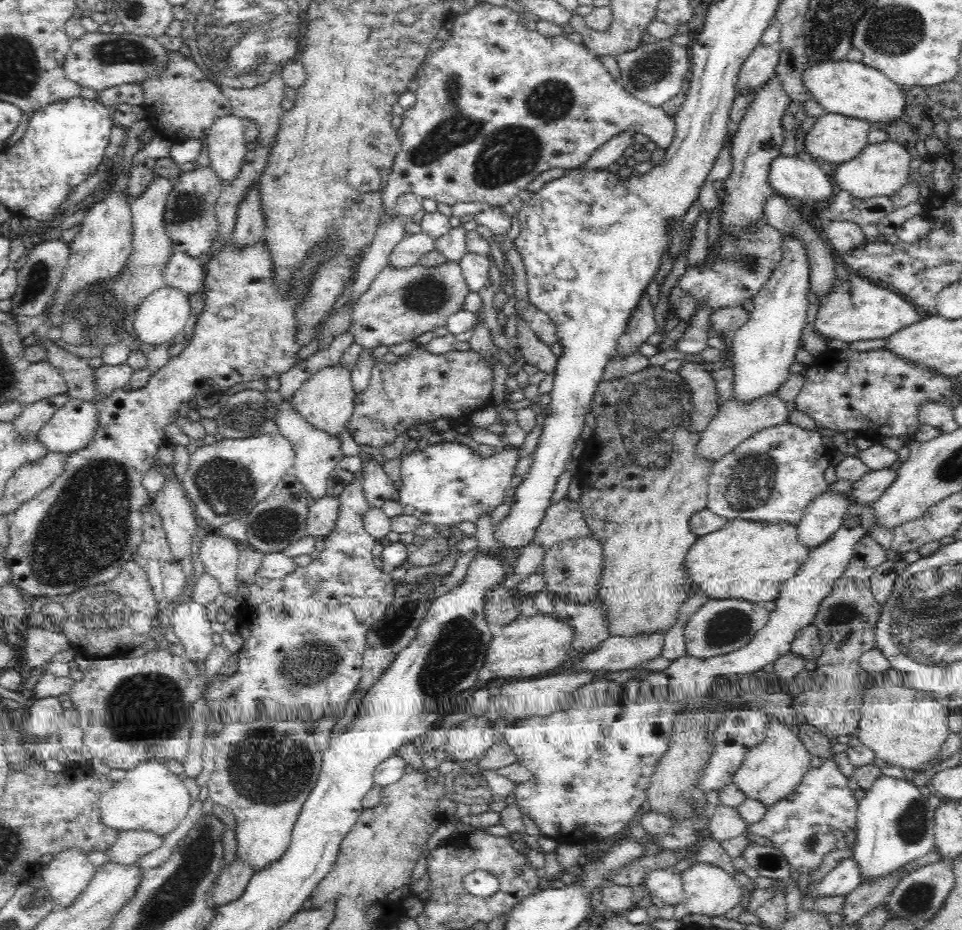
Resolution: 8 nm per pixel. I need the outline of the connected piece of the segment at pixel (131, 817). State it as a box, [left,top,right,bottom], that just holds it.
[100,758,192,836]

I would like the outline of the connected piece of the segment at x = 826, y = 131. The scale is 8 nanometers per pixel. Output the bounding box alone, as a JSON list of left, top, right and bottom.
[804,113,871,166]

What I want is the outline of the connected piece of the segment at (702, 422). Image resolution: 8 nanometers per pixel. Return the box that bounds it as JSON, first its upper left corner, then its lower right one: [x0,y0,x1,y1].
[678,361,721,431]

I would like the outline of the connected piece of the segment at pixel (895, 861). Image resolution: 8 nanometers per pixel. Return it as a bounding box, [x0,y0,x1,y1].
[851,775,935,881]

